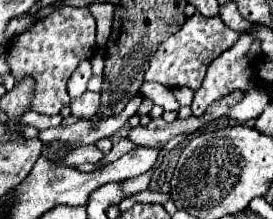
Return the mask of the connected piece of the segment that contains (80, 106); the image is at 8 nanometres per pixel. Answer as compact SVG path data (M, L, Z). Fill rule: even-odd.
M85 91L81 97L73 99L69 107L71 107L71 115L73 115L75 119L93 117L93 115L97 115L97 111L101 109L101 93Z

